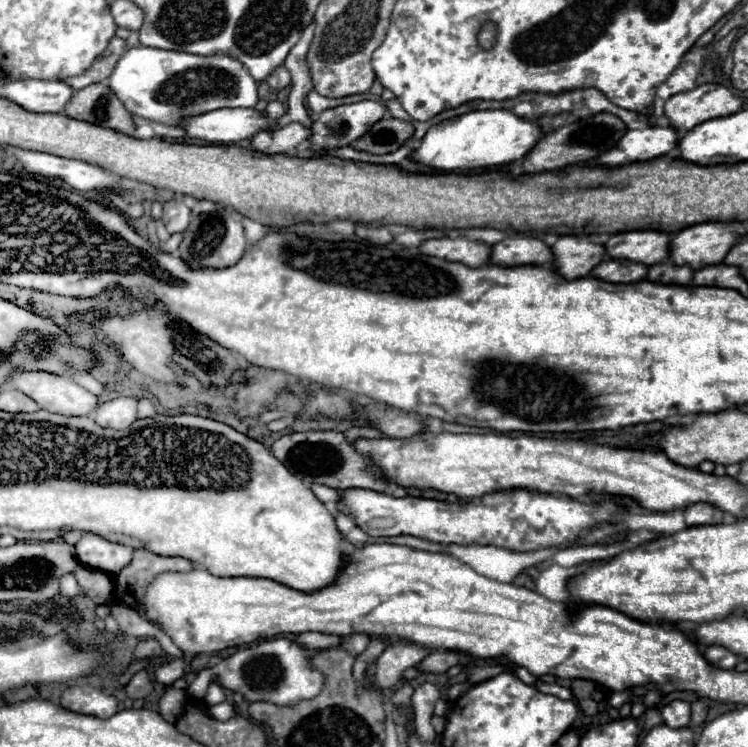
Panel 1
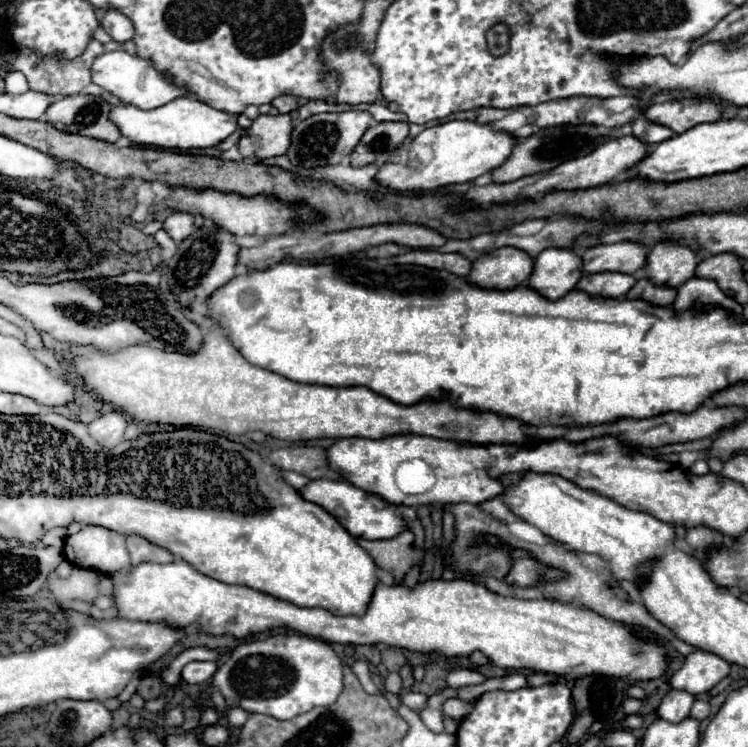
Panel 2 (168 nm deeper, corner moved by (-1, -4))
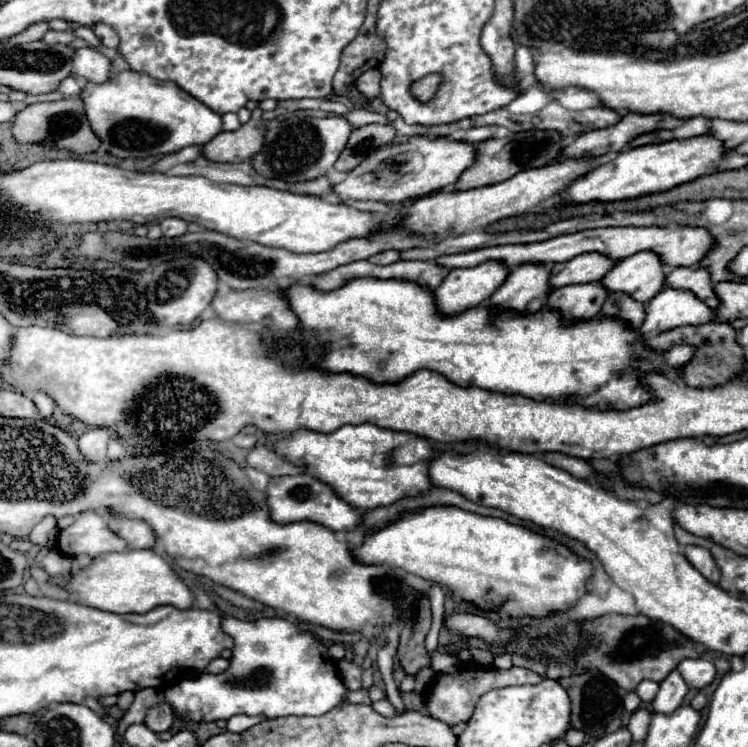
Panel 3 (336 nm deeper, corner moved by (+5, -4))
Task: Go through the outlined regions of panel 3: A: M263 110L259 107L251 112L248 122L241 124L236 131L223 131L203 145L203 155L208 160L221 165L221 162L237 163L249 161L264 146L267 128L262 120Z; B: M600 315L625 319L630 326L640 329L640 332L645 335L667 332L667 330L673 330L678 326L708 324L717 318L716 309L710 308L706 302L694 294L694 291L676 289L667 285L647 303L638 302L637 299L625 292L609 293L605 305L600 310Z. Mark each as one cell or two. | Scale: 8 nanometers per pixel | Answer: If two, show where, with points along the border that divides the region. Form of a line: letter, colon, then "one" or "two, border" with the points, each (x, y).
A: one
B: two, border (645, 303), (645, 317), (639, 328)

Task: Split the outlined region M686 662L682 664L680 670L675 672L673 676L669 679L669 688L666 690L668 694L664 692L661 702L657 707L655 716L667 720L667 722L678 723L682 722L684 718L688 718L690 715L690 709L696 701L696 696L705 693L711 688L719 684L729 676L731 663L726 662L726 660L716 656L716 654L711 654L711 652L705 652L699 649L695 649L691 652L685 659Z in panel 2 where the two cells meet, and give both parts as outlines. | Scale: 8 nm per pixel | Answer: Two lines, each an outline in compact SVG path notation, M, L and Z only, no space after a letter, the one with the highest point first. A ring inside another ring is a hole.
M699 649L685 659L680 670L669 679L669 688L685 690L693 696L705 693L729 676L731 663Z
M668 688L664 692L661 702L657 707L655 716L667 720L667 722L678 723L690 715L690 709L696 701L695 696L685 690Z

